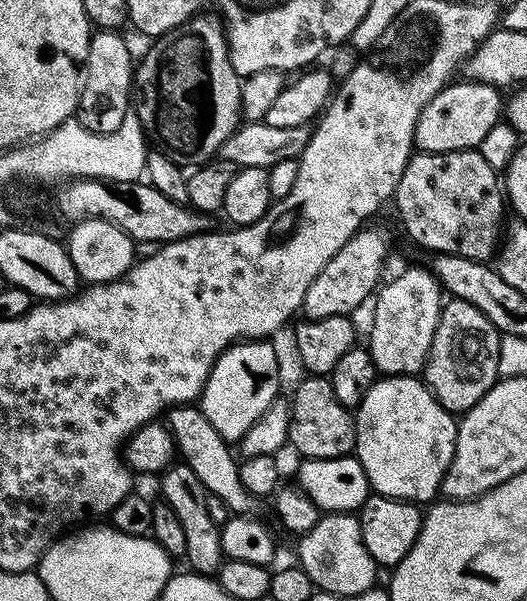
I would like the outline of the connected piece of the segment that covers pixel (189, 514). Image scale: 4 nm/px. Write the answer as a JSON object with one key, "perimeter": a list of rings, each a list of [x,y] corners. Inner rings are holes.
{"perimeter":[[[178,461],[161,472],[162,495],[164,502],[171,507],[172,513],[179,519],[180,527],[184,531],[184,538],[187,541],[185,562],[190,562],[189,570],[200,575],[217,576],[218,570],[222,568],[224,556],[222,554],[222,533],[212,518],[208,515],[205,505],[207,489],[192,473],[188,464]]]}

